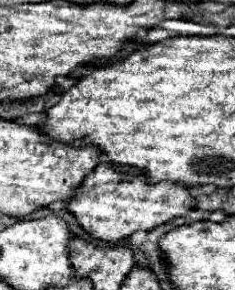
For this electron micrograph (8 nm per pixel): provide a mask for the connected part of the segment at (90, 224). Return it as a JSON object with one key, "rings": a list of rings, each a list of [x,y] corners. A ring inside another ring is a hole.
{"rings":[[[99,163],[91,175],[87,175],[81,183],[81,187],[75,191],[75,195],[65,203],[65,209],[69,213],[75,215],[77,223],[93,237],[93,239],[101,239],[105,243],[117,243],[119,239],[125,239],[129,235],[133,235],[135,231],[151,231],[175,217],[181,217],[185,213],[189,213],[195,207],[195,199],[189,195],[189,189],[185,185],[179,183],[157,183],[157,185],[149,185],[145,183],[145,177],[139,175],[139,171],[127,169],[125,173],[119,167],[111,167],[109,163]]]}

